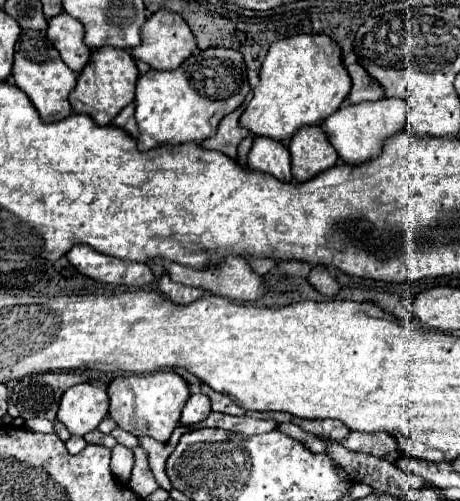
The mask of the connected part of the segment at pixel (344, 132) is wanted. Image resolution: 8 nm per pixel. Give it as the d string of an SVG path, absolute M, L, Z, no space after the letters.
M383 98L369 104L345 104L339 112L331 114L323 122L323 132L327 134L331 146L343 158L345 164L365 164L381 154L381 146L387 138L401 132L407 124L407 104L397 98Z

